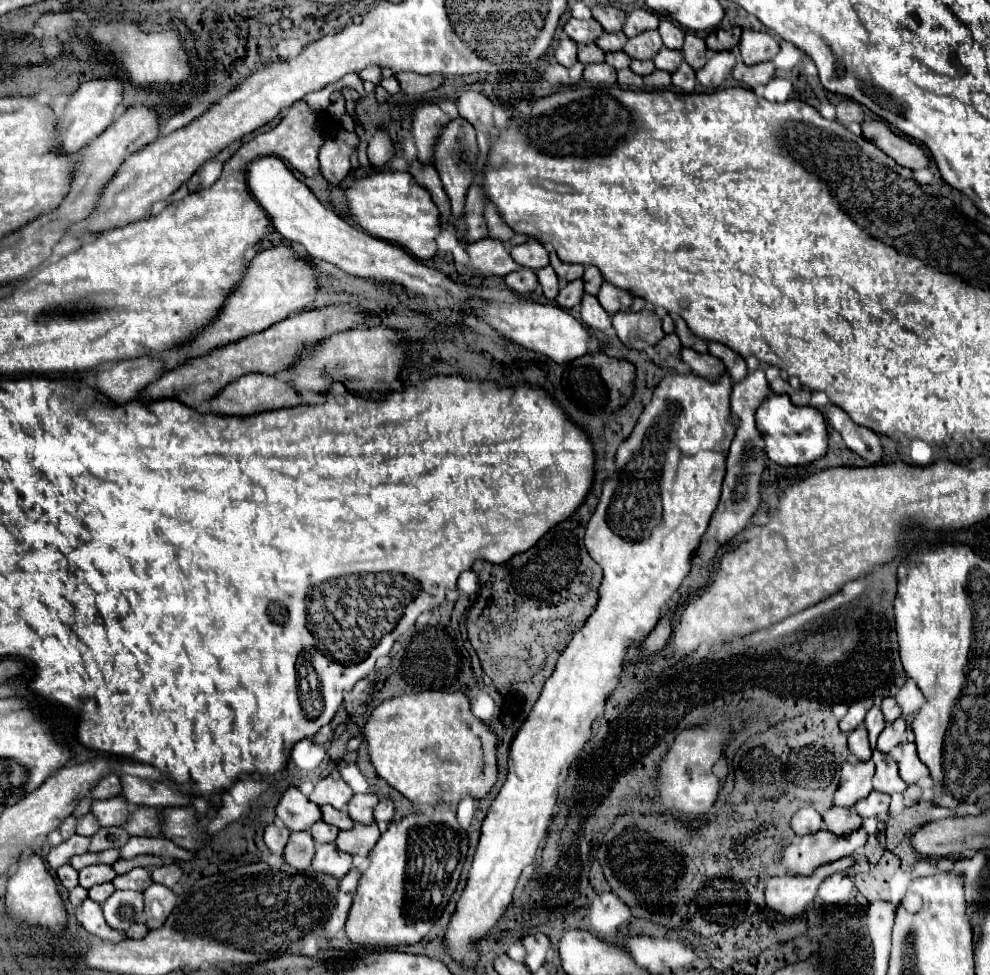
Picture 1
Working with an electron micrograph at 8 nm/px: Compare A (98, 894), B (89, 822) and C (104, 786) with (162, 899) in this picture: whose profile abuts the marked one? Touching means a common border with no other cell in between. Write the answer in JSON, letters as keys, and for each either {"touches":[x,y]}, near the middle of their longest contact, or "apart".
{"A":"apart","B":"apart","C":"apart"}

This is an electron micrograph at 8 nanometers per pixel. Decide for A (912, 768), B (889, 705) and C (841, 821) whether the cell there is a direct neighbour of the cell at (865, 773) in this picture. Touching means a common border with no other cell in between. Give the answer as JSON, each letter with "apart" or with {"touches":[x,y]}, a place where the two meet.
{"A":"apart","B":"apart","C":{"touches":[842,807]}}

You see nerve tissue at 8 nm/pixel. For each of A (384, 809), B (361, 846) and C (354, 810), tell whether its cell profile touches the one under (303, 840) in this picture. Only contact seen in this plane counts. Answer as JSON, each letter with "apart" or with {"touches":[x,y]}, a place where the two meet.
{"A":"apart","B":"apart","C":"apart"}

